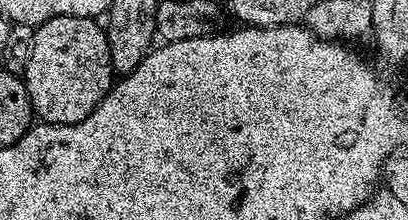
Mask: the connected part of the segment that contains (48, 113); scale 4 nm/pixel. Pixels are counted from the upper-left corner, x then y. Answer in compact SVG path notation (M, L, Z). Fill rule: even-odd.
M57 16L42 22L35 27L33 52L21 77L27 85L36 119L55 126L68 126L85 120L113 85L106 29L96 19L81 16Z

